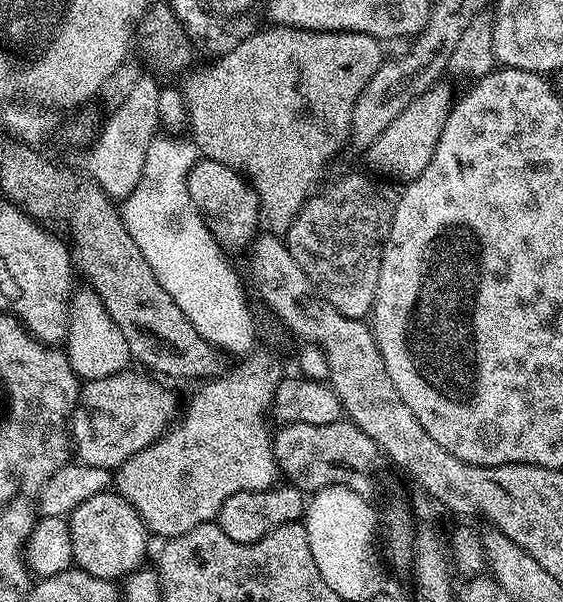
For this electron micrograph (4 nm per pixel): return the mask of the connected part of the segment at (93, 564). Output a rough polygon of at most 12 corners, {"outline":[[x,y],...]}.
{"outline":[[118,493],[69,516],[71,558],[98,579],[144,566],[149,532]]}

